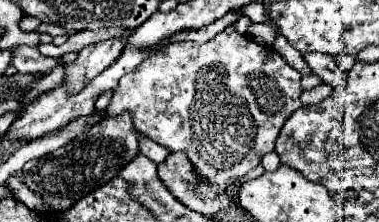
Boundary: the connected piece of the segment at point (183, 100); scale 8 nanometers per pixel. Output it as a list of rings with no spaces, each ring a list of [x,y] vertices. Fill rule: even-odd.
[[[230,25],[230,27],[226,27],[222,33],[218,33],[218,35],[216,35],[212,41],[208,41],[208,43],[182,41],[182,43],[172,43],[170,47],[162,47],[162,51],[158,51],[158,55],[152,55],[150,59],[146,59],[146,63],[142,63],[142,67],[136,67],[134,71],[130,71],[130,75],[124,75],[124,77],[120,79],[118,87],[112,91],[112,99],[110,99],[110,105],[108,105],[108,109],[106,109],[106,115],[108,115],[108,117],[116,117],[116,115],[122,115],[122,113],[128,111],[128,113],[132,115],[134,127],[136,127],[140,133],[148,135],[150,139],[154,139],[158,145],[166,147],[166,149],[172,151],[172,153],[174,153],[174,151],[186,153],[186,157],[188,157],[190,163],[194,165],[194,173],[196,173],[200,179],[208,181],[208,183],[216,189],[216,195],[228,195],[228,197],[238,205],[238,197],[234,197],[234,193],[232,193],[230,189],[232,189],[232,187],[240,187],[240,185],[242,185],[240,179],[242,179],[250,169],[254,169],[254,167],[262,161],[262,157],[264,157],[266,153],[274,151],[274,143],[276,143],[276,139],[278,139],[278,135],[280,135],[280,129],[282,129],[286,117],[290,117],[290,115],[302,105],[302,101],[300,101],[300,93],[302,93],[300,79],[302,79],[302,75],[300,75],[294,67],[290,67],[272,47],[262,47],[262,45],[258,45],[258,43],[252,41],[248,35],[240,35],[240,33]]]

